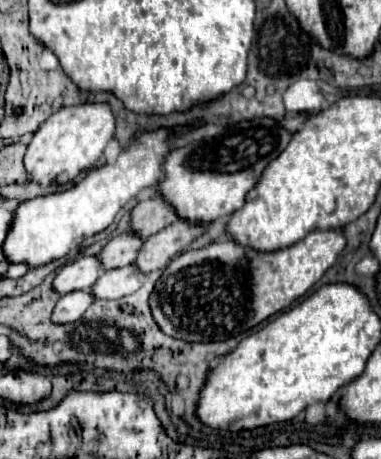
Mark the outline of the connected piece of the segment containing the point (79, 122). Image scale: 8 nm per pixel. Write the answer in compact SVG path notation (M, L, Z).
M83 104L57 110L39 126L27 146L23 164L31 182L39 186L73 182L101 158L103 148L113 138L113 130L115 118L107 104Z

